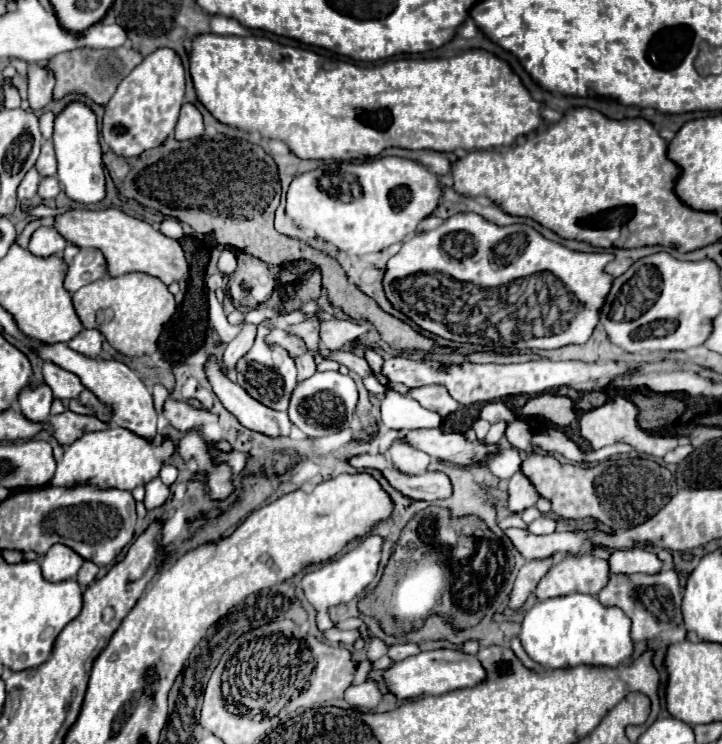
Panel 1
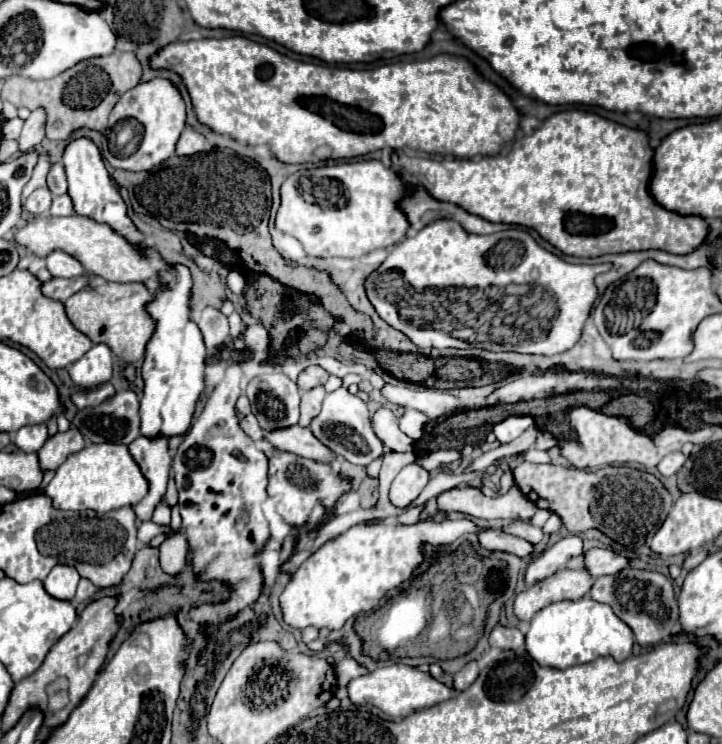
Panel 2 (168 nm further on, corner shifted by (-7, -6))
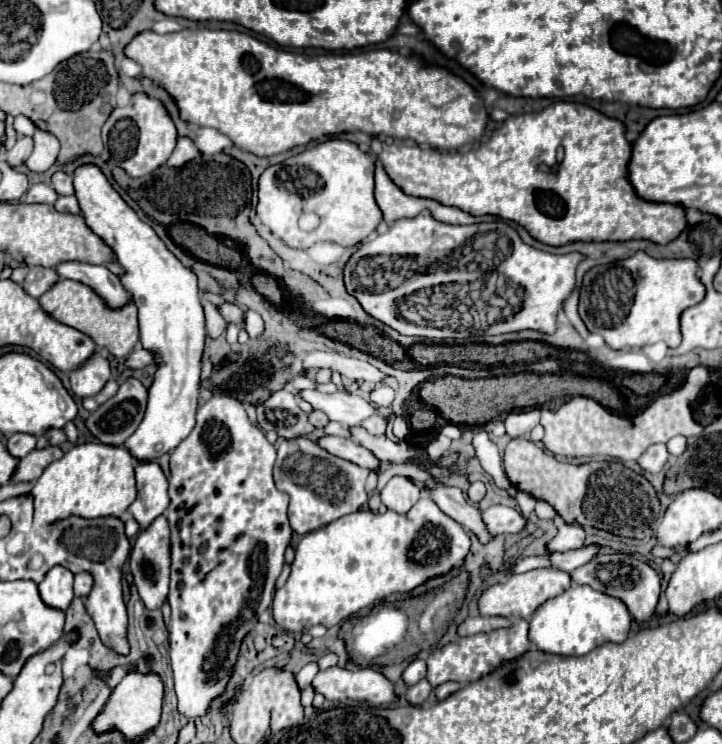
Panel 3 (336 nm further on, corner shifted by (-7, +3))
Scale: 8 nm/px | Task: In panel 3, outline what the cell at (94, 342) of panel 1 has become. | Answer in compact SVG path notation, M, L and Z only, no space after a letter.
M95 351L81 367L77 367L69 373L71 389L79 397L97 395L109 377L111 377L109 361L99 351Z

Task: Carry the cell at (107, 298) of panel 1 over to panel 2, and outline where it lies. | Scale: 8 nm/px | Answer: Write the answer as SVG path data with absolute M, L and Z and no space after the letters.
M99 280L95 290L75 292L63 306L71 324L83 332L93 344L107 344L121 362L137 362L143 358L147 338L151 338L151 318L143 310L143 302L151 292L143 284L117 284Z

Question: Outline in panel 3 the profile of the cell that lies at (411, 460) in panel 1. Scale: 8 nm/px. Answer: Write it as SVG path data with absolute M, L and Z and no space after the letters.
M407 475L391 477L381 491L383 505L397 513L407 513L417 503L419 497L421 497L419 485L415 485L415 481Z

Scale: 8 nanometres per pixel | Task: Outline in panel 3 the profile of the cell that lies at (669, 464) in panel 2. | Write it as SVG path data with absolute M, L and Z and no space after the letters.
M659 443L659 445L651 445L641 457L639 457L639 465L649 471L649 473L659 473L665 465L667 465L667 459L669 459L669 451L667 451L667 445Z

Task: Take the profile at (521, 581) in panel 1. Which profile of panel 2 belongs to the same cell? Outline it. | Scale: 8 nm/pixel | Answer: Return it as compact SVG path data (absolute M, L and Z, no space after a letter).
M567 536L553 546L549 546L541 556L529 562L527 566L527 584L535 584L537 580L549 578L561 566L565 566L571 558L583 554L583 542L579 536Z

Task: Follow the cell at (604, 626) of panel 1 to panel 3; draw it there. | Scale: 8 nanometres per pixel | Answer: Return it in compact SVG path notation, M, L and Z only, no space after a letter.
M573 585L561 595L553 597L551 601L545 601L533 613L529 621L529 641L545 653L573 657L585 655L591 649L605 645L609 641L623 643L629 637L629 627L631 615L619 599L595 591L589 585Z

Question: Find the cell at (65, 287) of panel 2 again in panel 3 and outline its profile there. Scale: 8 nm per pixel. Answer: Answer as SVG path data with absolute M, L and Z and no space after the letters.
M31 267L29 275L23 281L23 289L27 293L31 293L31 297L41 297L43 293L47 293L47 289L51 289L51 285L55 285L59 281L59 273L55 269L47 269L47 267Z

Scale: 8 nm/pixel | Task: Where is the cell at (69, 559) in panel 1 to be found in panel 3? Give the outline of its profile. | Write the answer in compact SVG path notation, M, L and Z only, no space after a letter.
M55 565L55 569L49 569L45 579L39 583L39 593L49 607L65 611L73 599L73 573Z

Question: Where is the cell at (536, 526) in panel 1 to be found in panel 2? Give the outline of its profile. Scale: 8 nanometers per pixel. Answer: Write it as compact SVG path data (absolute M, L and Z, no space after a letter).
M523 520L509 522L509 524L505 524L501 530L507 532L507 534L511 534L511 536L523 538L523 540L527 540L527 542L531 542L531 544L537 544L537 542L543 538L541 528L537 528L537 526L533 526L533 524L527 524L527 522L523 522Z

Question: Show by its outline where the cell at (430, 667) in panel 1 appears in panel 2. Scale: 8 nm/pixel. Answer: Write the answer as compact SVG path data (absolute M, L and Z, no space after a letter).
M405 664L381 666L381 668L373 670L373 672L365 674L365 676L353 678L347 684L347 692L349 692L349 700L353 704L377 706L379 710L383 710L391 718L405 718L405 716L409 716L409 714L413 714L417 710L435 706L435 704L445 702L445 700L449 700L451 696L457 694L451 686L445 686L445 684L437 682L427 672L421 672L421 670L405 666Z

